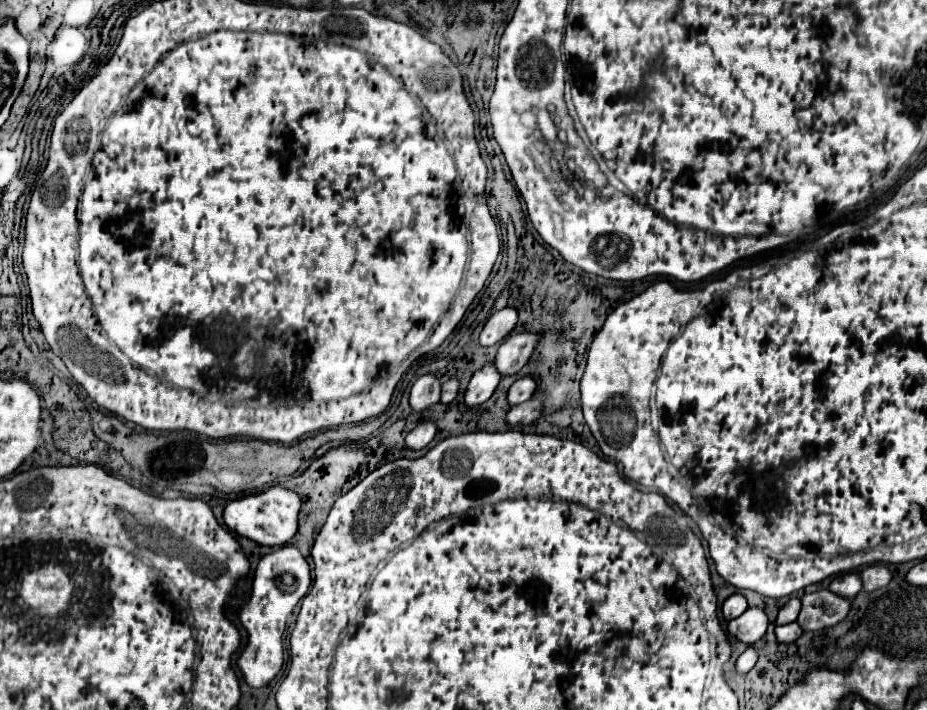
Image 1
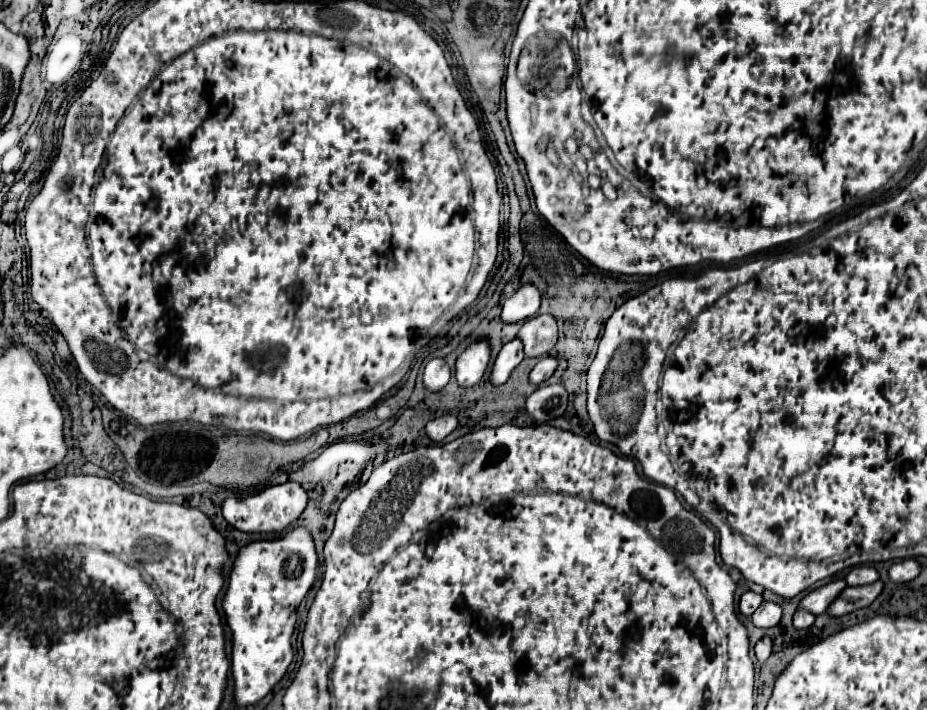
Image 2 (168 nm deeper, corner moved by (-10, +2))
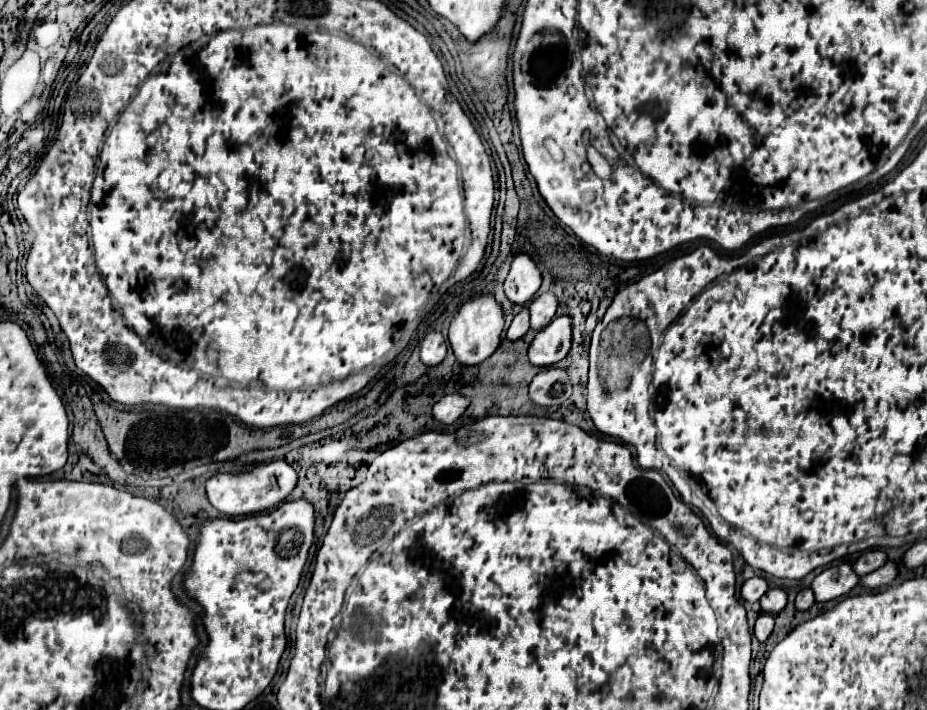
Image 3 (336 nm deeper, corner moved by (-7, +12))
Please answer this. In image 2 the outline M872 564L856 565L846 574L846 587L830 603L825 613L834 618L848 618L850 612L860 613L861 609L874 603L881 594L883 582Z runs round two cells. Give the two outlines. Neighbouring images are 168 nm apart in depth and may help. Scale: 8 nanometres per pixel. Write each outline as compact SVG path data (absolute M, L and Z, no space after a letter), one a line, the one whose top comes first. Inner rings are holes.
M872 564L856 565L851 567L850 572L846 574L845 581L847 586L856 587L872 584L879 581L879 572Z
M876 581L864 586L846 586L830 603L825 613L834 618L848 618L850 612L860 613L861 609L874 603L874 599L881 594L883 588L882 581Z

